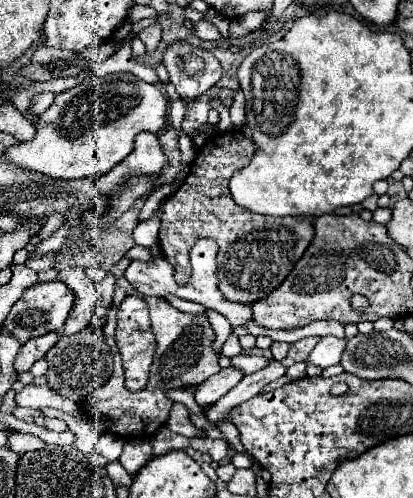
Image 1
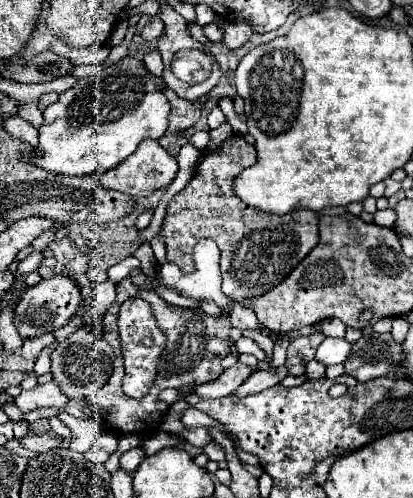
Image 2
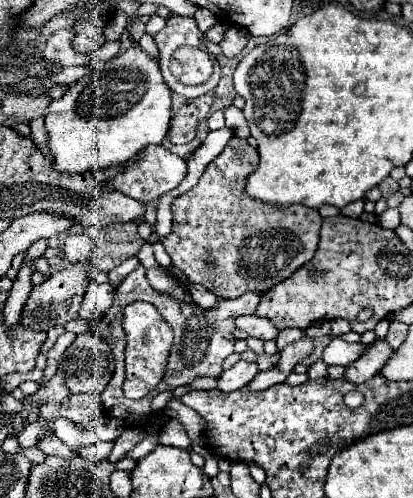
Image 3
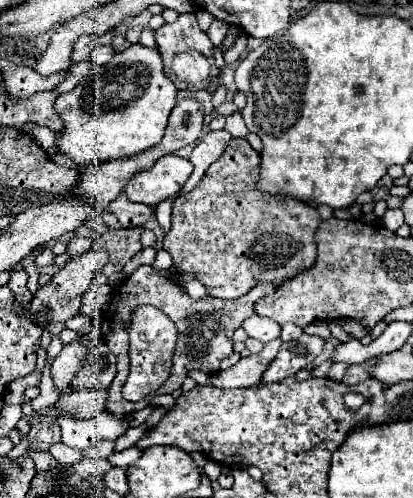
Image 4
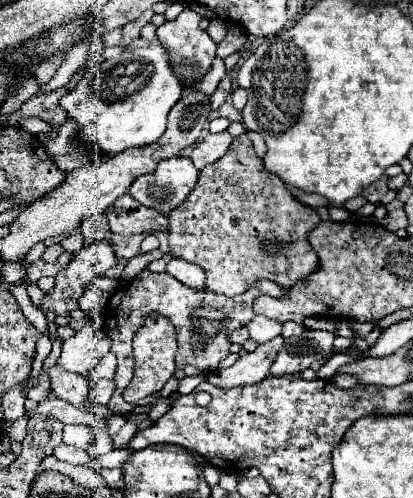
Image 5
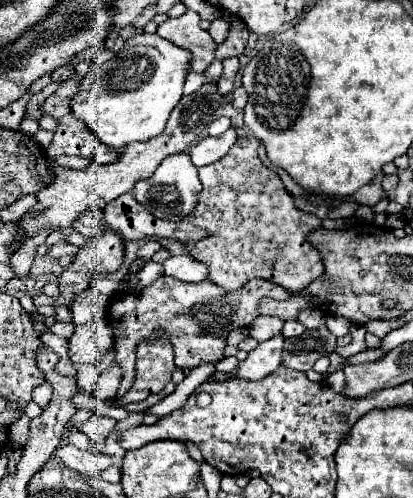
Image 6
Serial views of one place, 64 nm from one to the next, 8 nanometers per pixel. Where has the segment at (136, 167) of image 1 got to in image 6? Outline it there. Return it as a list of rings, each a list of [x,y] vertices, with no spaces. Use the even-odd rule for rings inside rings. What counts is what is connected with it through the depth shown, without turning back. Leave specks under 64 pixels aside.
[[[182,152],[182,154],[168,156],[164,160],[164,164],[160,164],[158,170],[148,180],[138,182],[134,186],[134,196],[140,204],[144,204],[144,208],[148,208],[148,212],[152,212],[152,216],[162,218],[162,220],[180,222],[196,206],[200,188],[202,188],[202,184],[198,180],[198,170],[192,164],[190,156]]]

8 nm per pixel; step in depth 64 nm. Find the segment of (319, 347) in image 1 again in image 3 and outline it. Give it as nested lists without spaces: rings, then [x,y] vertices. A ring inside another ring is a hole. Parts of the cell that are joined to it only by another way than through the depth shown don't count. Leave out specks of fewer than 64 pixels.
[[[332,338],[332,342],[330,342],[330,344],[326,346],[326,350],[324,350],[322,360],[324,360],[326,364],[348,366],[348,364],[352,364],[354,360],[358,360],[366,350],[368,350],[368,348],[366,348],[364,344],[360,344],[360,342],[350,344],[350,342],[344,342],[344,340],[340,340],[340,338]]]

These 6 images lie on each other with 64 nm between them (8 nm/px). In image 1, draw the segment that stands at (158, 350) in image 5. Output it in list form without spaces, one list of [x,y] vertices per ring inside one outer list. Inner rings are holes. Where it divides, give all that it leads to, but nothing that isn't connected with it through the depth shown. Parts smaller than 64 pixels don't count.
[[[128,296],[118,308],[118,328],[116,328],[116,342],[124,362],[125,385],[130,392],[138,392],[146,388],[148,372],[152,364],[152,356],[156,352],[156,336],[152,332],[152,322],[148,316],[148,304],[140,296]]]

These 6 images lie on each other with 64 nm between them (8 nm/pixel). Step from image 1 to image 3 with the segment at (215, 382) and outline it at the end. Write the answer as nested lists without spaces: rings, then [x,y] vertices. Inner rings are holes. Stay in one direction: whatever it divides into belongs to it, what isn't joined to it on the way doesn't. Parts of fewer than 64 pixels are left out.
[[[240,360],[238,364],[234,364],[230,370],[224,370],[218,376],[218,388],[222,392],[232,392],[232,390],[240,390],[242,386],[250,384],[250,380],[258,374],[258,364],[256,362],[244,362]]]

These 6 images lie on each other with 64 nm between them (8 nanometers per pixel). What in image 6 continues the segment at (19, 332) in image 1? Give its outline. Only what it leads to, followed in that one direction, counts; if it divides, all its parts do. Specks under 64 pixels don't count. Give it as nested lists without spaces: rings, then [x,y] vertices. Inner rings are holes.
[[[106,228],[102,236],[90,238],[84,248],[76,254],[74,262],[62,272],[58,286],[60,298],[56,302],[60,306],[70,308],[74,296],[90,286],[90,282],[104,278],[106,274],[118,270],[124,262],[124,238],[116,236]]]

